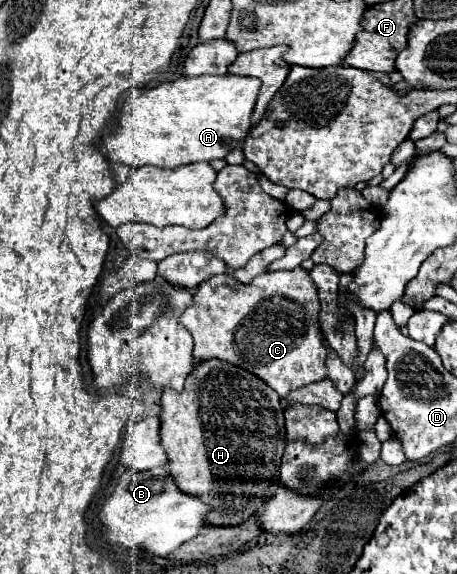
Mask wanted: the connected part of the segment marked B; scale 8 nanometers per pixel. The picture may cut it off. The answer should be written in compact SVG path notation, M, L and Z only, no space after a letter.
M155 467L143 473L125 471L113 493L103 501L103 505L99 505L97 511L103 541L125 549L143 549L155 557L165 557L201 533L209 507L201 499L181 493L165 467Z

